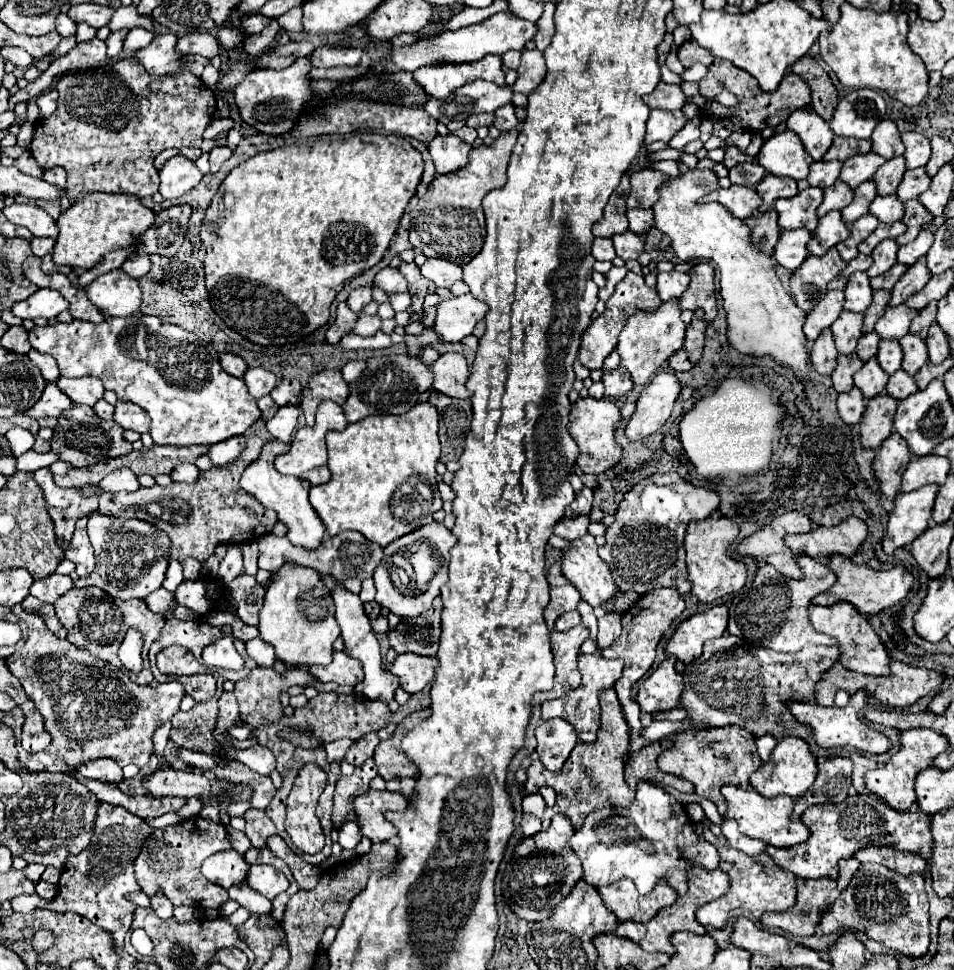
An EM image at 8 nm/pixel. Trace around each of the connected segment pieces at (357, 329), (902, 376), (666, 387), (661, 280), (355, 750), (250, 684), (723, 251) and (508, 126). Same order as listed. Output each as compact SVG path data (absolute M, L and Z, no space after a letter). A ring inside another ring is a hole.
M362 314L362 318L356 320L356 324L354 324L354 328L350 332L358 334L362 338L368 338L368 336L374 336L378 330L380 330L380 316L378 314L376 316Z
M904 370L894 372L894 374L890 376L888 384L886 384L886 392L888 392L890 396L894 396L896 400L902 400L902 398L914 394L916 390L918 390L918 386L916 386L914 378L912 378L910 374L906 374Z
M658 372L642 390L636 402L636 412L626 424L626 436L630 440L642 440L658 432L670 418L680 390L680 380L674 374Z
M658 272L658 284L656 290L660 298L666 302L670 298L680 298L686 292L686 286L690 282L690 276L686 272Z
M370 732L370 734L358 738L358 740L348 748L348 754L346 754L344 760L350 762L350 764L354 764L354 766L360 766L364 760L372 758L374 748L376 748L378 742L380 742L380 738L378 738L376 732Z
M254 668L246 678L236 682L236 688L234 688L234 694L236 694L238 704L240 704L240 718L252 728L260 728L260 726L266 726L266 724L280 722L282 706L278 702L278 696L280 696L280 692L288 690L294 684L310 686L312 678L304 670L286 670L284 674L278 674L272 668Z
M688 170L676 178L668 178L658 188L658 202L652 206L654 212L654 228L662 230L672 244L674 254L680 260L692 258L706 258L712 260L720 268L720 296L724 300L724 310L728 316L728 340L740 354L754 354L754 356L774 356L780 364L790 366L800 380L806 378L808 370L808 354L806 354L806 340L802 332L804 312L792 302L792 298L782 288L778 276L774 274L772 258L758 254L748 242L750 228L726 212L724 206L700 204L698 200L712 190L718 190L718 176L712 170Z
M506 104L502 106L502 110L496 110L496 118L494 118L494 126L500 130L500 132L508 132L508 130L514 130L520 126L520 120L516 118L516 112L514 112L514 104Z

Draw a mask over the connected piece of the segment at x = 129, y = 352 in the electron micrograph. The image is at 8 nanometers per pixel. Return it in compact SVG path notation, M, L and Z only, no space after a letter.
M136 314L134 318L106 318L104 322L100 324L92 324L92 322L86 322L86 320L72 320L70 324L56 324L56 326L34 326L30 330L30 344L32 348L36 348L38 352L46 352L50 356L56 358L58 366L60 366L60 376L66 376L66 378L78 378L78 376L96 376L104 382L104 388L106 390L114 390L118 394L118 400L130 400L138 406L142 406L148 416L152 418L152 426L150 426L150 436L154 440L154 444L160 444L160 446L194 446L194 444L206 444L206 446L212 446L216 442L222 442L226 438L232 438L236 434L242 434L246 432L258 418L260 418L260 408L256 406L256 398L250 396L246 384L242 378L236 378L232 374L228 374L222 366L220 366L220 360L218 360L218 352L214 352L212 346L204 344L204 342L194 342L194 336L186 330L182 330L180 326L176 324L170 324L158 316L144 316L144 314Z

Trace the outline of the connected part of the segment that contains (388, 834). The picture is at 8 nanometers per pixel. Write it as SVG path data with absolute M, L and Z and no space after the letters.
M366 790L354 800L354 810L358 814L362 834L368 836L374 844L390 840L398 834L398 830L384 818L386 804L392 810L392 794L384 798L384 792L378 790Z

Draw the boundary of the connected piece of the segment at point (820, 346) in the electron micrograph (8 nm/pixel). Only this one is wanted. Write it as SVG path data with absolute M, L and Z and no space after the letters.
M830 328L822 330L818 340L810 348L810 362L818 374L832 374L834 364L836 364L836 348L834 348L834 338Z

